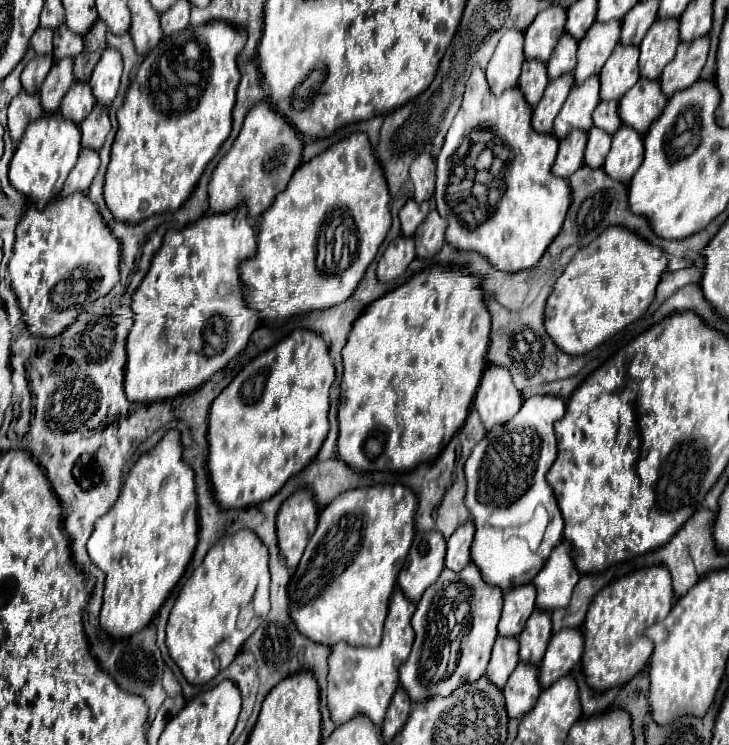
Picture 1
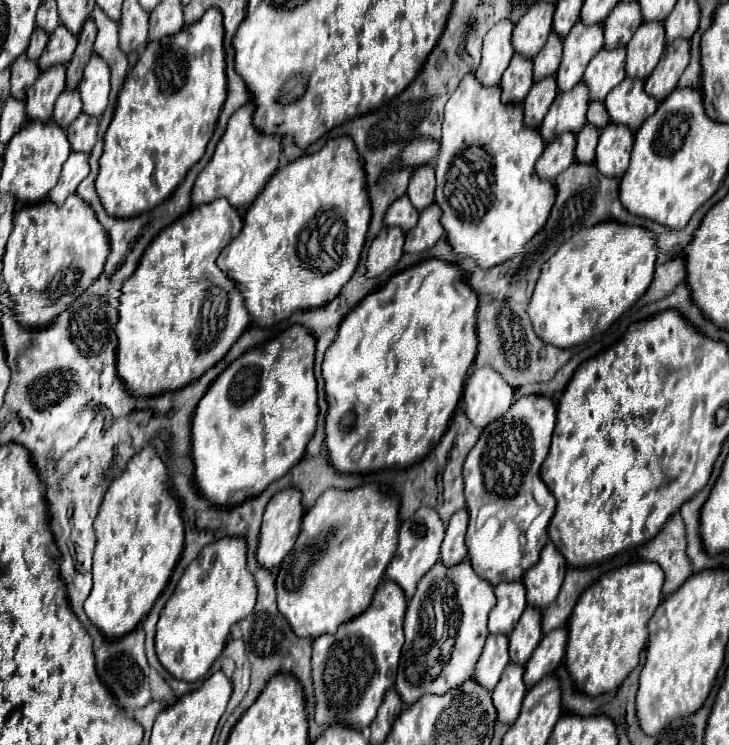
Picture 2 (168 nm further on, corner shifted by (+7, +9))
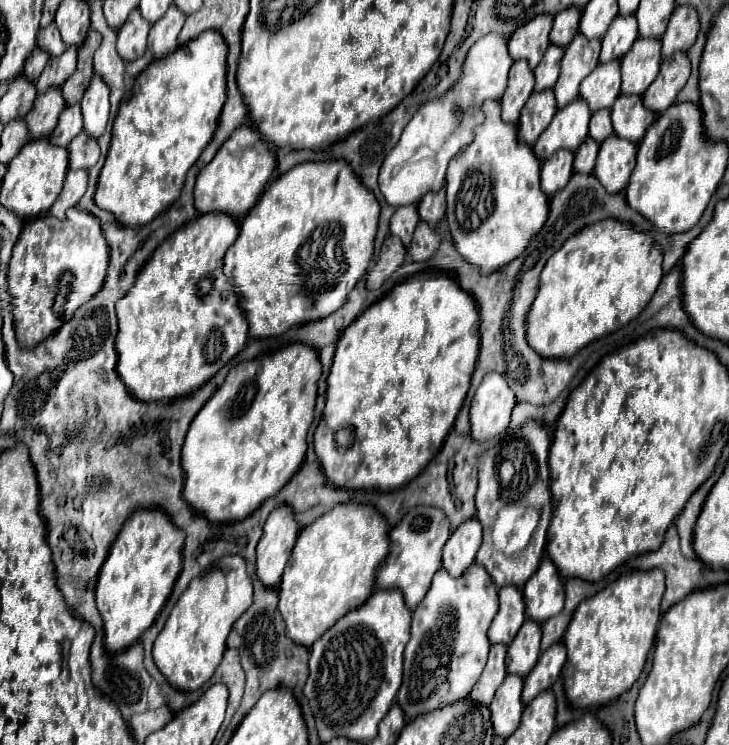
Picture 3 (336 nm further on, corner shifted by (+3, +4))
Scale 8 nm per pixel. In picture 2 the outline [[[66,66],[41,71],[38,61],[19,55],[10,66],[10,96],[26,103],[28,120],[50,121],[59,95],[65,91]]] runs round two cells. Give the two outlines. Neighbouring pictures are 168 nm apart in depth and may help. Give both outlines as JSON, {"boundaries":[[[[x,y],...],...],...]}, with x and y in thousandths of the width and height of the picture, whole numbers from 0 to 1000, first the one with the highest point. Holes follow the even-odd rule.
{"boundaries":[[[[34,72],[26,74],[14,89],[14,129],[36,134],[36,125],[45,115],[53,99],[52,82],[38,79]]],[[[71,87],[55,98],[33,134],[38,161],[71,161],[75,137],[91,117],[89,87]]]]}

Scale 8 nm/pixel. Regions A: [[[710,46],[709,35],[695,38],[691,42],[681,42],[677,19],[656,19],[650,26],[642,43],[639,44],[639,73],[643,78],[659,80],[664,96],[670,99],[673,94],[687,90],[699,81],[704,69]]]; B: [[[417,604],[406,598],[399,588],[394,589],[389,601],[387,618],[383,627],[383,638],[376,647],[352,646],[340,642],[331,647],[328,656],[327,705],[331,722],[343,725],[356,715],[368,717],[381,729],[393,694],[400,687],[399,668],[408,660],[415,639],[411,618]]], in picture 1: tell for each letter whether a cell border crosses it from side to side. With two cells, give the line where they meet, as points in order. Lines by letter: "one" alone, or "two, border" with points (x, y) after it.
A: two, border (680, 40), (673, 57), (663, 68), (659, 79)
B: one

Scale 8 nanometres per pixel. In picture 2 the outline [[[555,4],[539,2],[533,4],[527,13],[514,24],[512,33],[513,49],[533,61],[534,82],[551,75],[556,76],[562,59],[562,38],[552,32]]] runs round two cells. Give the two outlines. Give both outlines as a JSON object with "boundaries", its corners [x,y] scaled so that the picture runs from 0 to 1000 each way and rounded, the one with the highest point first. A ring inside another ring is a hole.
{"boundaries":[[[[739,3],[731,5],[723,17],[705,32],[702,44],[704,66],[724,79],[735,77],[752,55],[757,43],[761,5]]],[[[756,43],[752,55],[737,71],[731,82],[733,110],[742,109],[756,101],[763,102],[771,79],[771,51],[764,44]]]]}

